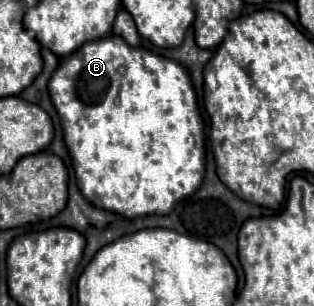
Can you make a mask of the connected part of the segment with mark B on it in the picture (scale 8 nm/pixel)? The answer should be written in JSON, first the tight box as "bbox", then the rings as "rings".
{"bbox":[49,34,205,218],"rings":[[[115,34],[93,40],[83,44],[75,54],[63,58],[63,62],[59,64],[59,68],[55,70],[55,74],[49,80],[49,94],[51,100],[57,108],[57,114],[61,118],[61,126],[63,126],[63,136],[65,136],[65,144],[67,150],[73,158],[73,166],[75,166],[75,178],[77,178],[77,186],[81,190],[81,194],[97,208],[127,216],[127,218],[135,218],[135,216],[149,216],[149,214],[169,214],[173,210],[173,206],[187,198],[189,194],[193,194],[197,190],[197,186],[203,180],[203,158],[205,158],[205,136],[203,136],[203,120],[197,112],[197,100],[195,100],[195,92],[189,80],[189,74],[185,72],[185,68],[181,64],[177,64],[175,60],[163,58],[153,54],[151,50],[145,48],[133,48],[129,46],[123,38],[117,38]]]}

